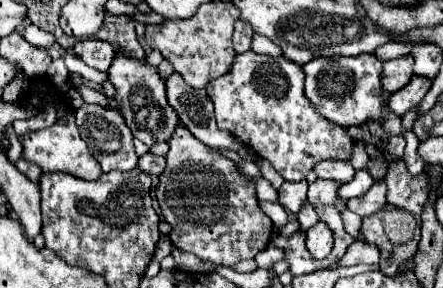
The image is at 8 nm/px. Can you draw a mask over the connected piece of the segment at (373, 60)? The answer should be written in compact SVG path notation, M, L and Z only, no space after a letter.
M375 55L355 57L317 57L303 65L305 71L305 95L315 105L315 111L335 125L363 125L365 121L383 121L381 117L381 67L383 63Z

